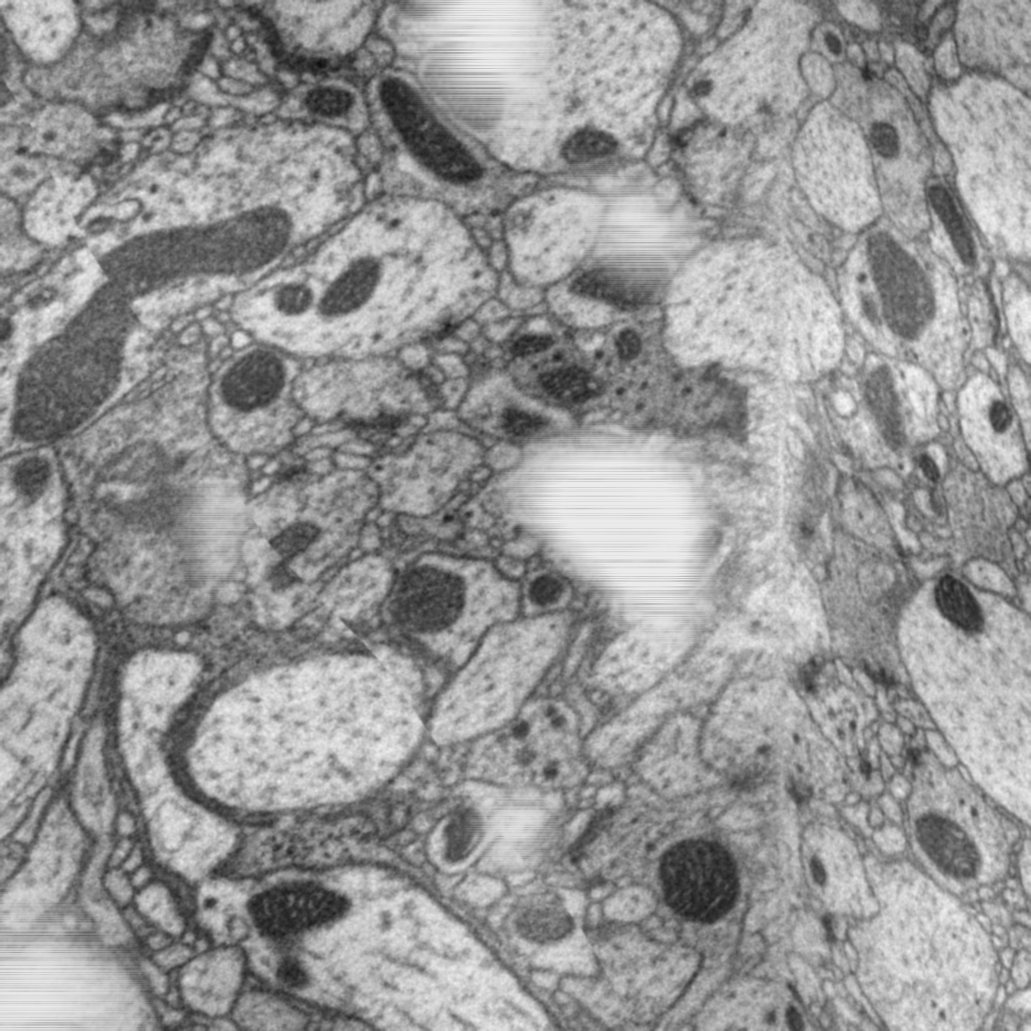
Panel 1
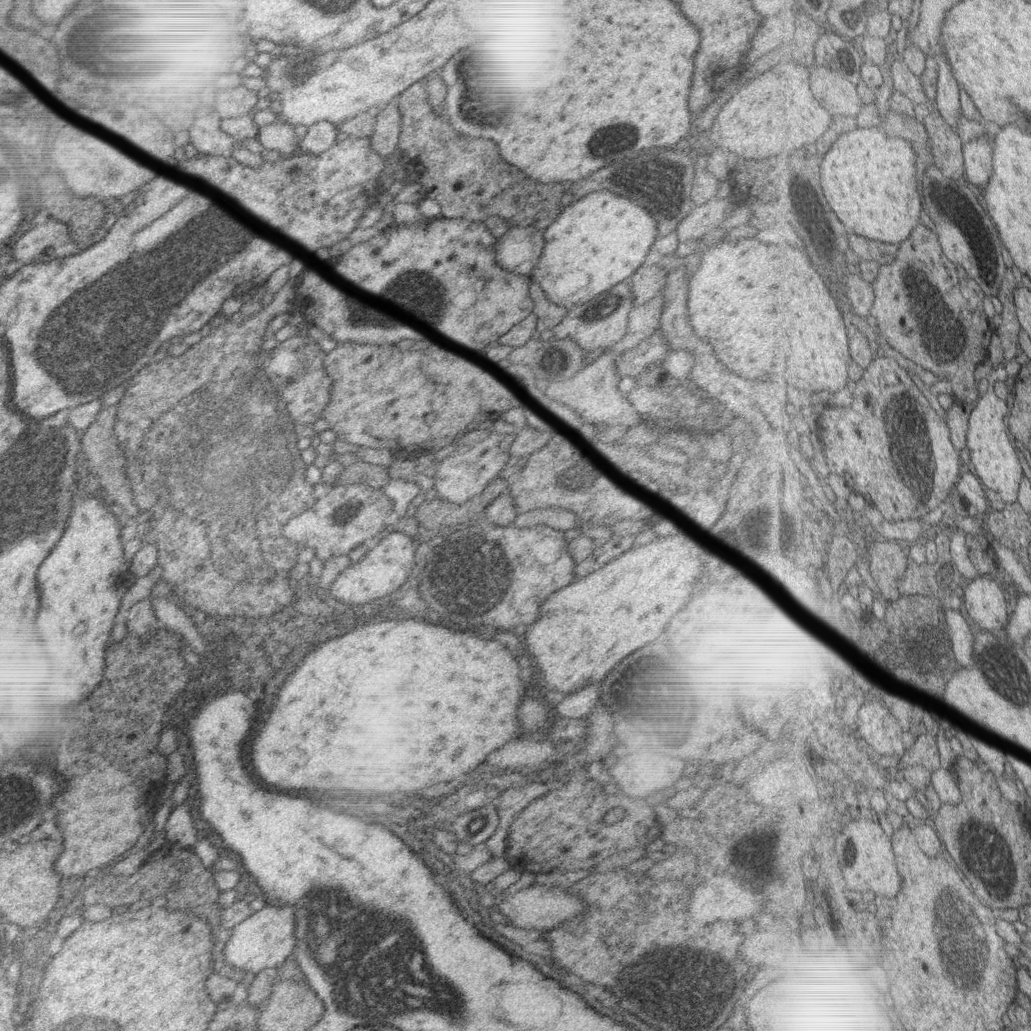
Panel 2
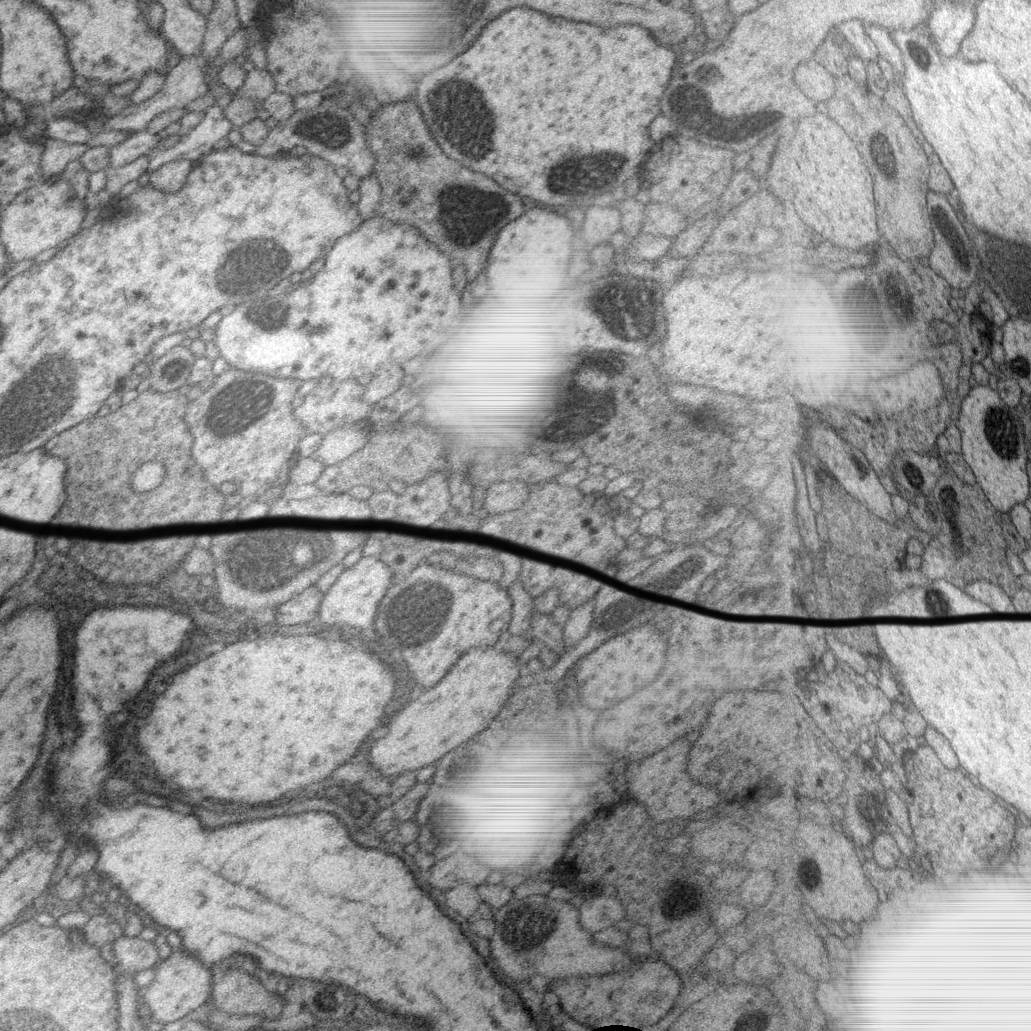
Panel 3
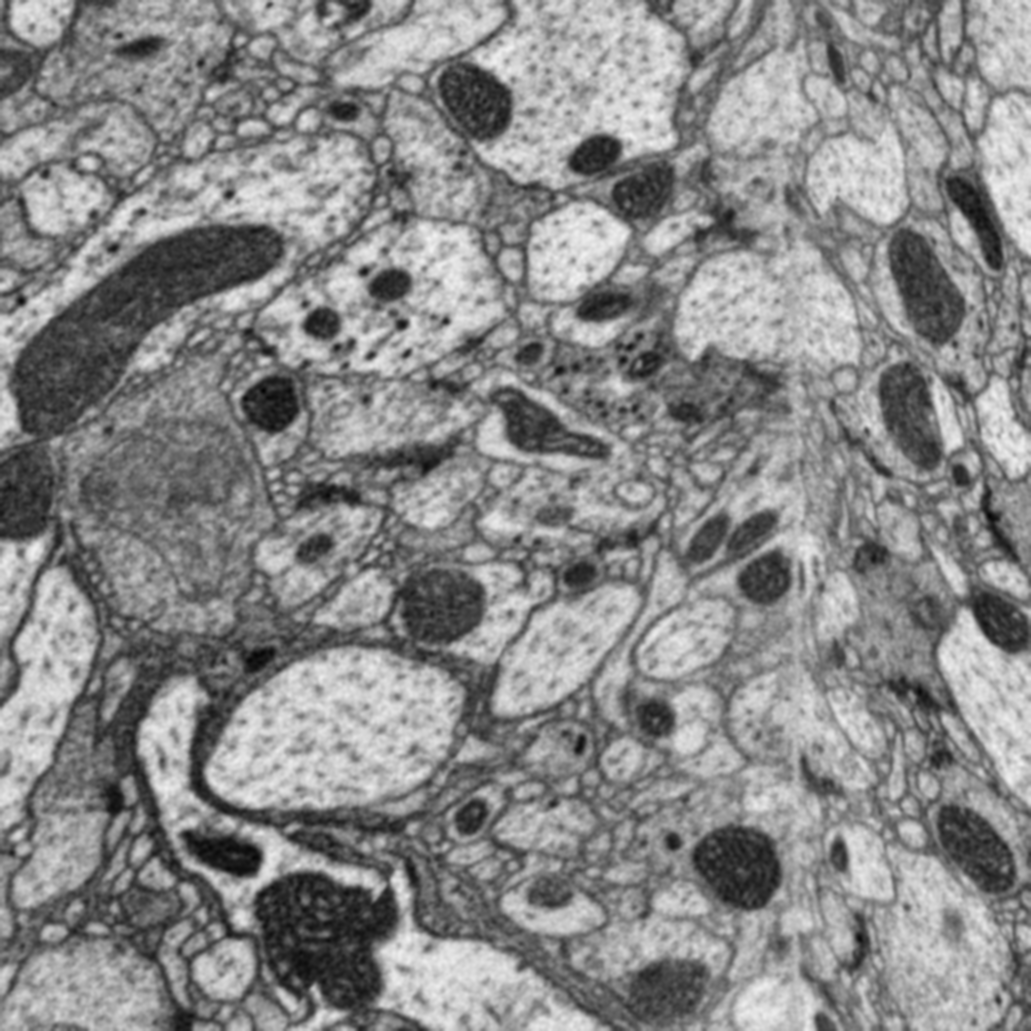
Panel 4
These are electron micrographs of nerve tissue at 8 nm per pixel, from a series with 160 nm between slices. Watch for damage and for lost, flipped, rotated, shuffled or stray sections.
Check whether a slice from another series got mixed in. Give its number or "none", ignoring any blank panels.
none

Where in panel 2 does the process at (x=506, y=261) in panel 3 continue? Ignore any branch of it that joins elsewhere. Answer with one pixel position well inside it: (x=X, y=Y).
(x=602, y=239)

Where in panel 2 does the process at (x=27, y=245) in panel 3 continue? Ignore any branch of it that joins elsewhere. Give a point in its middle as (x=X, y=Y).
(x=96, y=159)

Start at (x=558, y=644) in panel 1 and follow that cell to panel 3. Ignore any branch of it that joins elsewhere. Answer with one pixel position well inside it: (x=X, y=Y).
(x=467, y=699)

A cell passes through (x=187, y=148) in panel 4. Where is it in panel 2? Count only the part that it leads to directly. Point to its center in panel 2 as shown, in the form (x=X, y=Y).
(x=204, y=132)

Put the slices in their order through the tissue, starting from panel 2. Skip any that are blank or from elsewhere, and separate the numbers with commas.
2, 4, 1, 3

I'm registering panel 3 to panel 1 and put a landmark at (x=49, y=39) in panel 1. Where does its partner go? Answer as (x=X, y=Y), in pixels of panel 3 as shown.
(x=55, y=52)

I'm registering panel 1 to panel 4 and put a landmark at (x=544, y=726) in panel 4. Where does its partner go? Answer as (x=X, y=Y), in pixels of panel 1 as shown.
(x=530, y=728)

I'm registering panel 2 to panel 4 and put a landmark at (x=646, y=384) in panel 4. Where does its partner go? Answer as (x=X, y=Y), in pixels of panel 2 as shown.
(x=644, y=387)

